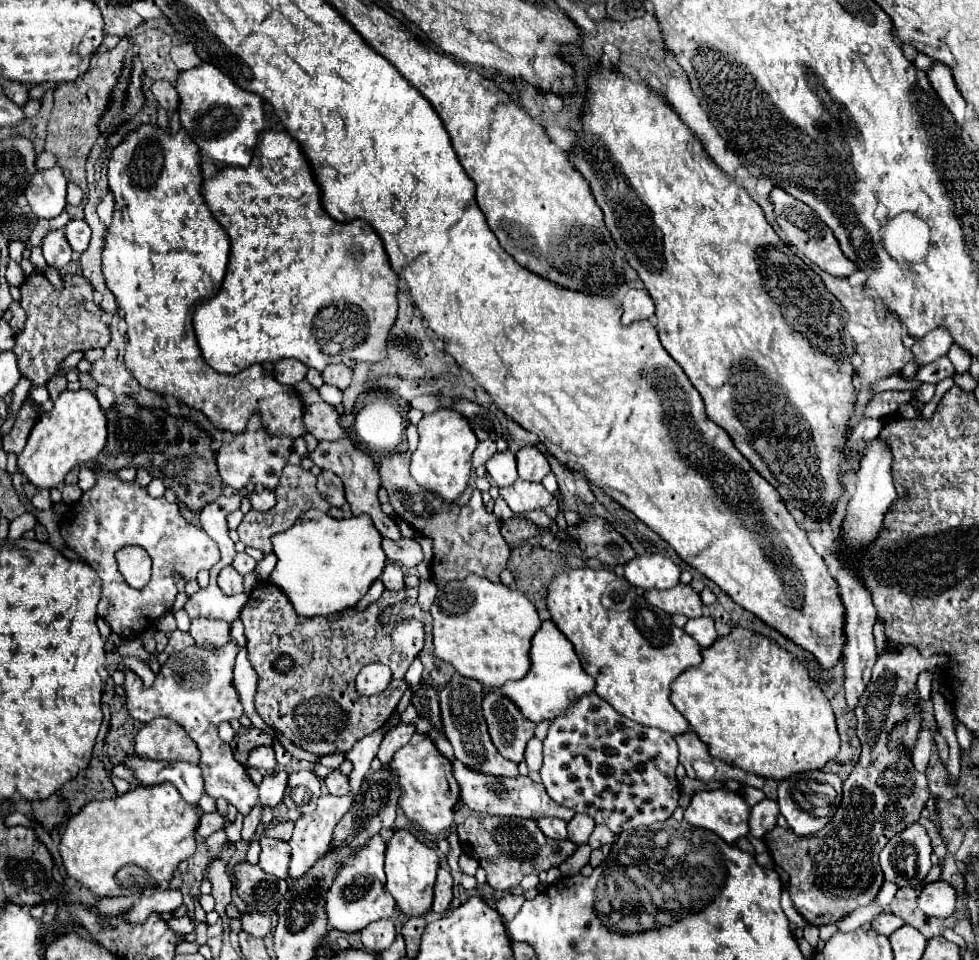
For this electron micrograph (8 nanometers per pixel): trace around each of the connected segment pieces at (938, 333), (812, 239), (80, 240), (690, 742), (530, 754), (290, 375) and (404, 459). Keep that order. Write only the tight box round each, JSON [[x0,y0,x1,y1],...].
[[912,327,954,365],[772,187,856,277],[64,221,90,253],[676,729,712,777],[526,737,542,771],[274,359,308,385],[378,451,510,587]]

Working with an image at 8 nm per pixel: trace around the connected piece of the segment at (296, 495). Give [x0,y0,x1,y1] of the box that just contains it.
[238,465,330,553]

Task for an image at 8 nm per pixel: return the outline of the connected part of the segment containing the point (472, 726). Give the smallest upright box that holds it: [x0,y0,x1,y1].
[440,673,518,777]

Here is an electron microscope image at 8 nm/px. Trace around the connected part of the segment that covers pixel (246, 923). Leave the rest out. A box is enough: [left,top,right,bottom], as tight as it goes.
[242,911,272,939]

